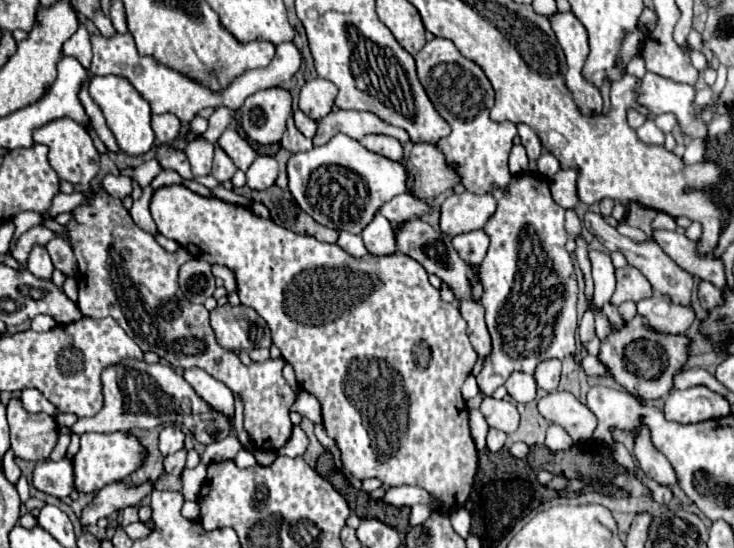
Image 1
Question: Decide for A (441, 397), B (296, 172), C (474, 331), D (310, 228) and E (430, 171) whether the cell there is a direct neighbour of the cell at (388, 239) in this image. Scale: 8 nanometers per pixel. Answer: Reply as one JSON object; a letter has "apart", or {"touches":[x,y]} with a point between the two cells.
{"A":{"touches":[381,255]},"B":{"touches":[368,222]},"C":{"touches":[395,240]},"D":"apart","E":"apart"}

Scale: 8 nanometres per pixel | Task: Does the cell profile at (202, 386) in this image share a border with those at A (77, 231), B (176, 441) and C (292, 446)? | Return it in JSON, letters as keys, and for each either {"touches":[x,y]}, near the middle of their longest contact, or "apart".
{"A":{"touches":[212,377]},"B":"apart","C":"apart"}

